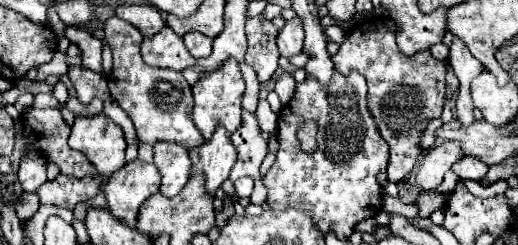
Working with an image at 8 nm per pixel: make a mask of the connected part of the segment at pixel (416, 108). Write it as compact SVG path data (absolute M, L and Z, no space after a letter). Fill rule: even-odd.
M374 17L362 21L354 31L348 33L346 41L340 45L338 53L332 57L334 67L340 73L358 69L368 81L368 107L376 125L390 145L388 179L392 183L402 181L420 157L418 139L430 119L440 117L442 99L446 91L446 65L430 55L430 51L420 51L412 57L400 53L396 45L396 25L390 17Z

